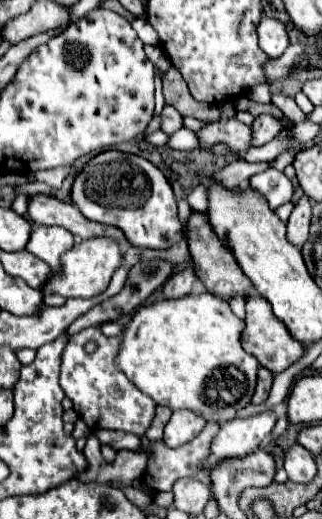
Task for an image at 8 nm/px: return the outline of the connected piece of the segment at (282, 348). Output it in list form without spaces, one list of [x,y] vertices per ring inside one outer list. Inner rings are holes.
[[[253,295],[253,297],[247,297],[245,303],[247,303],[247,319],[245,319],[245,331],[241,335],[243,349],[249,351],[251,355],[255,355],[257,361],[271,373],[281,373],[289,365],[299,361],[303,357],[303,345],[299,341],[293,341],[293,337],[289,337],[289,331],[285,329],[285,325],[281,325],[281,321],[277,321],[277,317],[273,317],[273,311],[269,309],[269,301],[265,301],[259,295]]]

